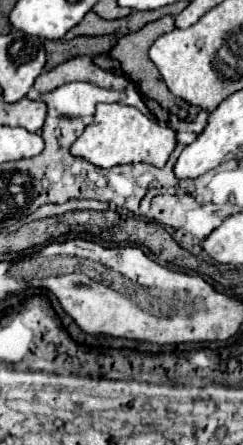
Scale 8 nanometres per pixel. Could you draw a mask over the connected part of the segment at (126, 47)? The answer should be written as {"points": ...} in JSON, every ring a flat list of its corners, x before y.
{"points":[[163,16,163,18,155,20,155,22,149,22,149,24,143,26,141,30,123,36,123,38,117,42,117,46,115,46,109,54,111,54,115,60,121,62,123,72,139,86,139,90,141,90,147,98,157,100,165,110,169,110,169,112,173,112,173,114,177,114,177,116,181,116,181,114,185,116,185,112,187,112,189,106,187,106,185,102,177,100,177,98,167,90,167,86,165,86,165,82,163,82,159,70,155,68,155,64,151,62,151,58,149,58,149,54,147,54,147,52,149,52,149,46,151,46,159,36,163,36,163,34,167,34,167,32,171,32,171,30,175,30,175,18,173,18,173,16]]}

